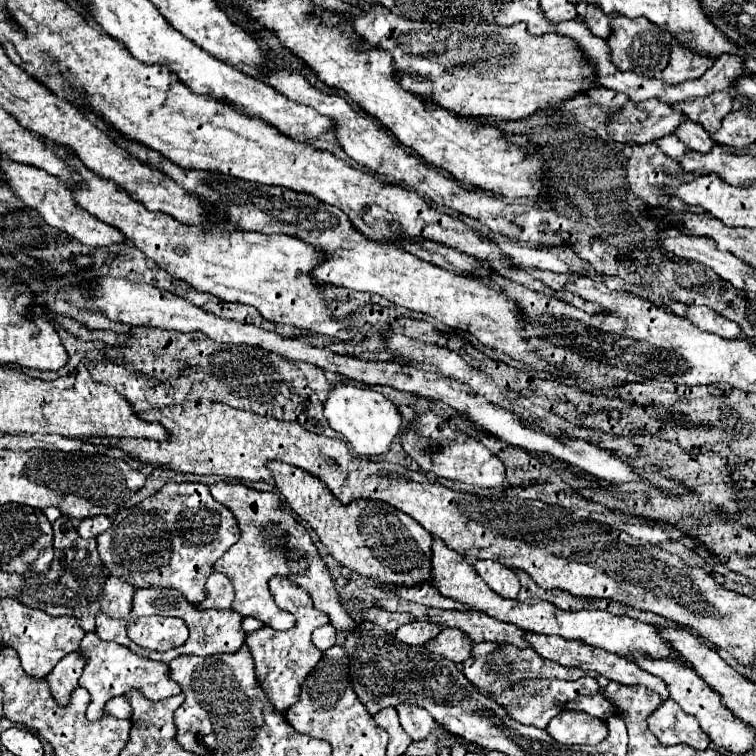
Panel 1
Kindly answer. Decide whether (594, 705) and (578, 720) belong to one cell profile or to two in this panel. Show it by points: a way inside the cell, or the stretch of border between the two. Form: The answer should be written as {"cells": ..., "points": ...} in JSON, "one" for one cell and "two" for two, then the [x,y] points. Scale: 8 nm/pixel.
{"cells":"two","points":[[563,710],[577,709],[580,711],[585,711],[586,713],[593,715],[594,717],[598,717],[598,719],[605,720]]}

